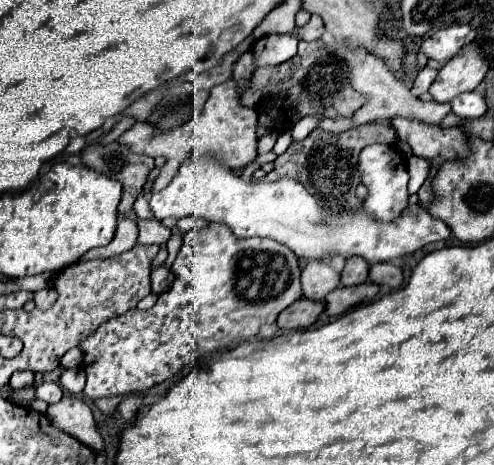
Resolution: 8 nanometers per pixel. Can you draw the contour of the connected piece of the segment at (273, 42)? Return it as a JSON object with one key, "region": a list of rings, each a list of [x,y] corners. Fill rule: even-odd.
{"region":[[[298,29],[284,33],[284,35],[266,35],[258,39],[252,47],[254,67],[276,67],[296,55],[298,47]]]}

